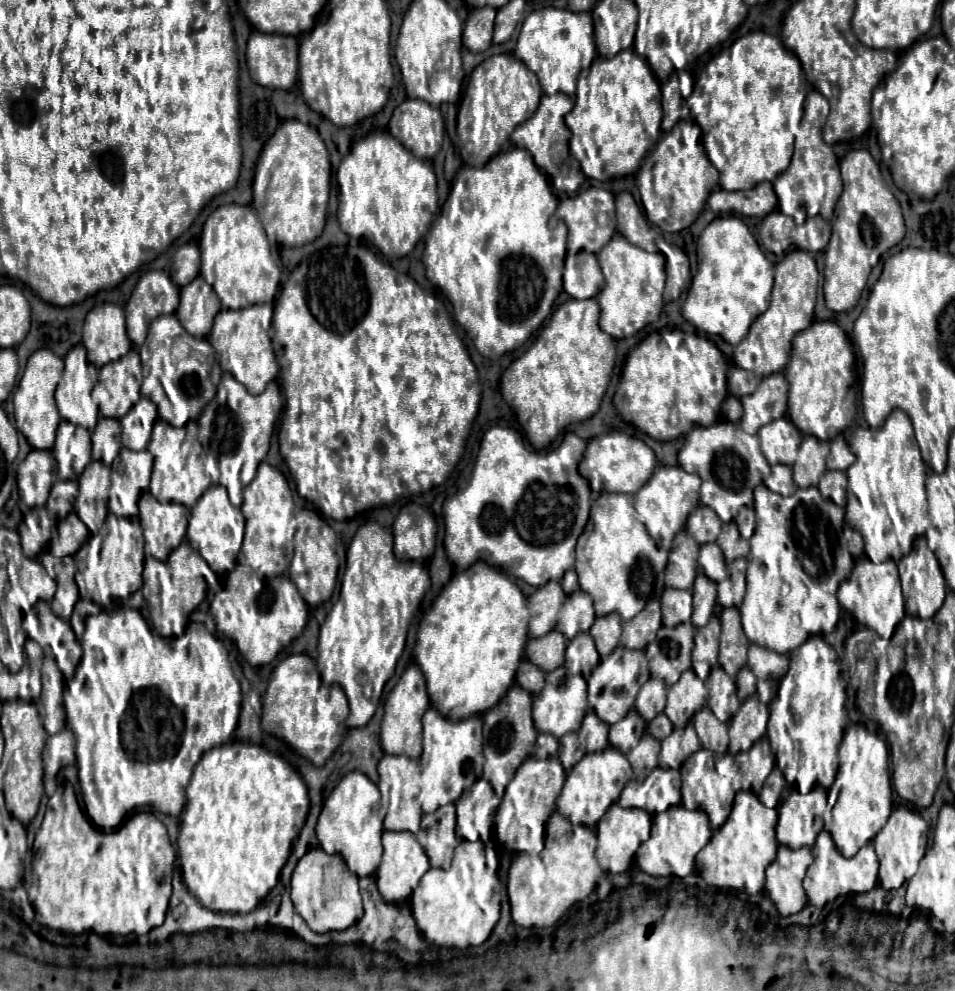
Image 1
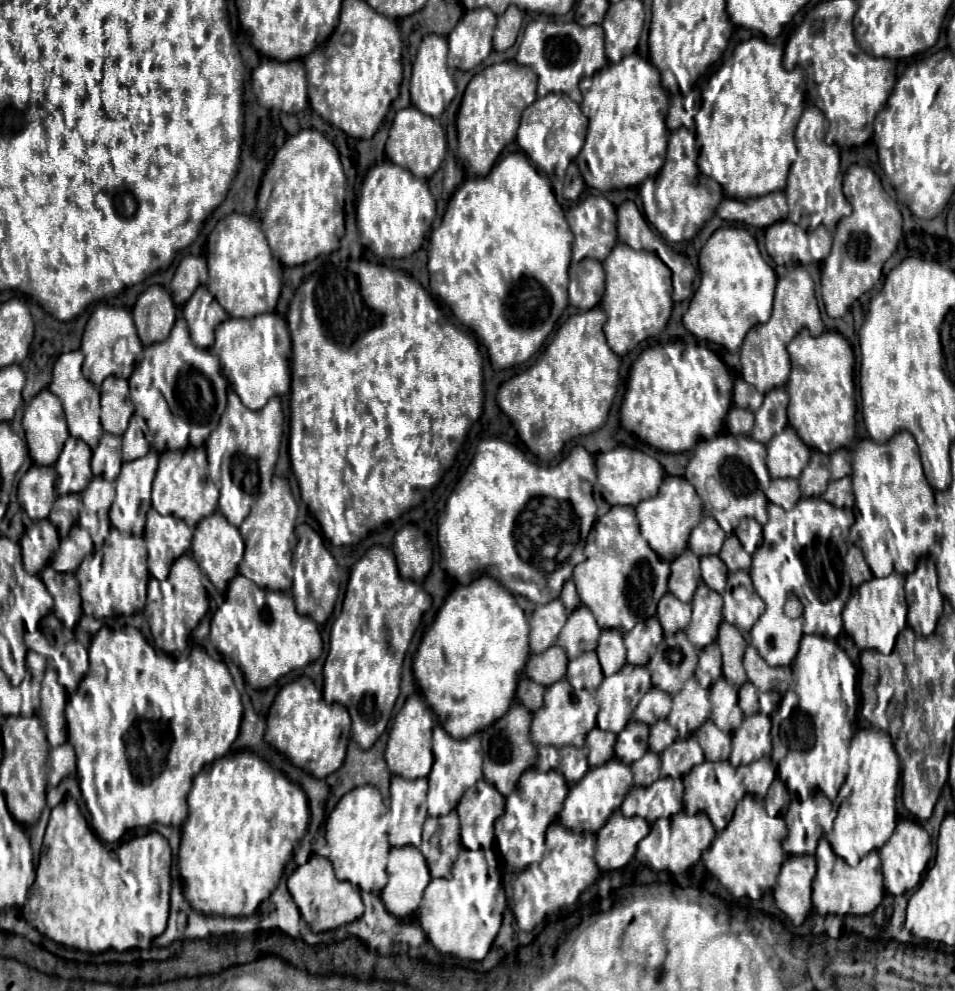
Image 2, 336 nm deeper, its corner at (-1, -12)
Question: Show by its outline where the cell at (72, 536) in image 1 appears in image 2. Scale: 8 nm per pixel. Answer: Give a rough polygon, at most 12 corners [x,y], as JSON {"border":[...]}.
{"border":[[73,526],[61,540],[51,566],[75,572],[93,552],[89,532]]}

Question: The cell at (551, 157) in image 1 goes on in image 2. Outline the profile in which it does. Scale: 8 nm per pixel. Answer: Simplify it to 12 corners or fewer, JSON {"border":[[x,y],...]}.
{"border":[[563,94],[523,112],[517,144],[563,180],[583,148],[588,119]]}

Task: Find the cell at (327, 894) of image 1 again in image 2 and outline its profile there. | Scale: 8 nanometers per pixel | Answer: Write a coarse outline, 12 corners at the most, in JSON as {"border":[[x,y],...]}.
{"border":[[323,856],[287,880],[313,932],[363,916],[359,890]]}

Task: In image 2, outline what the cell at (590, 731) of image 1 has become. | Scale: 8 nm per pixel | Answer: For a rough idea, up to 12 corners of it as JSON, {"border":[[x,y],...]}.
{"border":[[593,728],[585,738],[589,766],[613,758],[613,732]]}

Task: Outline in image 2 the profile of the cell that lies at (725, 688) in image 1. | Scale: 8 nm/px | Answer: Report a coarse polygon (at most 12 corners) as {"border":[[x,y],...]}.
{"border":[[719,678],[711,690],[711,720],[733,734],[743,712],[737,688]]}

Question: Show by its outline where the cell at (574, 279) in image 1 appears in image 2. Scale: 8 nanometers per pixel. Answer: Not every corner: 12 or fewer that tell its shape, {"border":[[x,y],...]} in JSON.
{"border":[[599,260],[571,268],[569,304],[591,310],[605,292]]}

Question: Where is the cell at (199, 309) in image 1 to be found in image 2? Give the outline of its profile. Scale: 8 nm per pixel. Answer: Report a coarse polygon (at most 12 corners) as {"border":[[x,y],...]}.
{"border":[[203,286],[183,306],[191,340],[213,344],[215,326],[227,318]]}

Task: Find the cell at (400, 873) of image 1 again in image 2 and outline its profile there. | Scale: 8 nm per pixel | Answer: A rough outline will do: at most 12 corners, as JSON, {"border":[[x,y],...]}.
{"border":[[415,846],[391,848],[381,892],[397,918],[419,908],[431,880]]}

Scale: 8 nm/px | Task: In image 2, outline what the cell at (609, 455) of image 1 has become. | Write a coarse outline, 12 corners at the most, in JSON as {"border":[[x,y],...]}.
{"border":[[617,446],[595,456],[607,504],[637,506],[665,476],[649,454]]}

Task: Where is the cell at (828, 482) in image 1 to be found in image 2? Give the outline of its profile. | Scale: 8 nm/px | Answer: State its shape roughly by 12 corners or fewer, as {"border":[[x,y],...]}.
{"border":[[851,478],[829,482],[823,500],[851,508]]}

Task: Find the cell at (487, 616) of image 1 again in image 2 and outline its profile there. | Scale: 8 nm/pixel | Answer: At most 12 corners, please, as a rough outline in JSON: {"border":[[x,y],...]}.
{"border":[[495,578],[457,586],[421,640],[415,680],[467,738],[499,720],[529,622]]}

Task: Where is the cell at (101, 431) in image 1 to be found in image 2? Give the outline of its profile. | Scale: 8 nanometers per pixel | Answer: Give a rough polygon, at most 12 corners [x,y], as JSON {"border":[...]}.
{"border":[[103,434],[93,450],[93,474],[115,480],[121,438]]}

